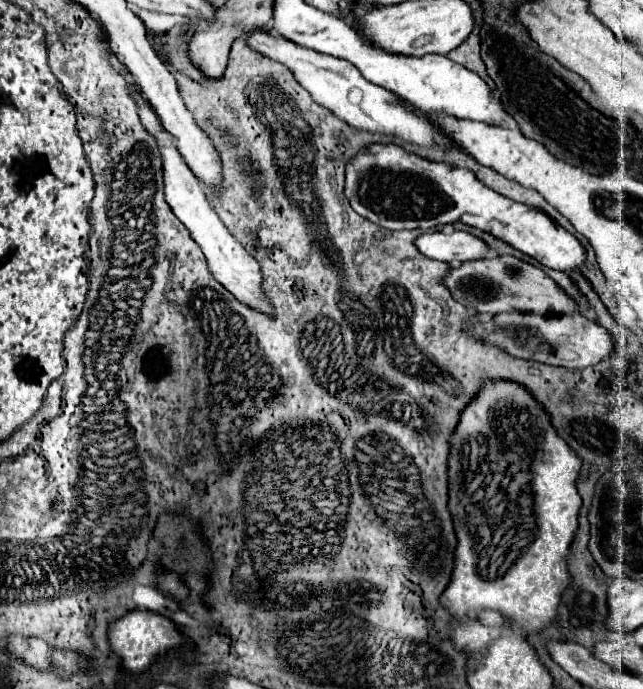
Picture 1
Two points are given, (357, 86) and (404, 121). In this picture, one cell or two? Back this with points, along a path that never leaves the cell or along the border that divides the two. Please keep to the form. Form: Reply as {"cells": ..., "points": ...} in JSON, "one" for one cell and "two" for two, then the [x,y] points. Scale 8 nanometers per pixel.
{"cells":"one","points":[[373,107]]}

